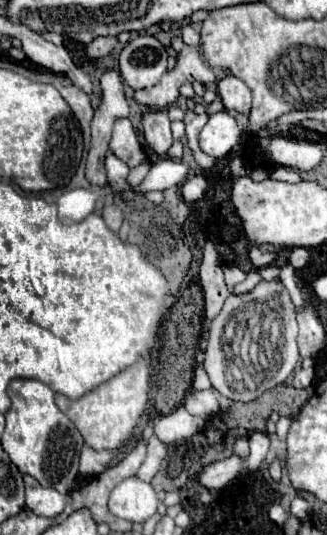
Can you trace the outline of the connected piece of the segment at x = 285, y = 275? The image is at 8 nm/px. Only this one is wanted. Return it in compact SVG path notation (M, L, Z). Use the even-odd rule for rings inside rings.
M287 263L280 272L280 280L285 285L291 295L294 305L298 308L305 304L302 290L296 280L296 270L291 267L291 263Z

